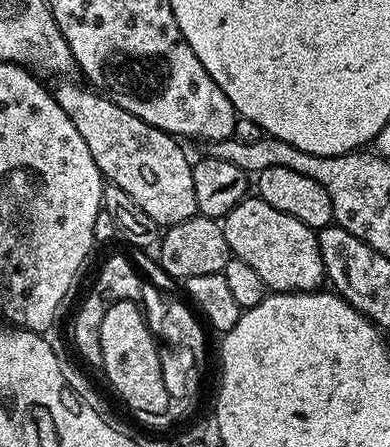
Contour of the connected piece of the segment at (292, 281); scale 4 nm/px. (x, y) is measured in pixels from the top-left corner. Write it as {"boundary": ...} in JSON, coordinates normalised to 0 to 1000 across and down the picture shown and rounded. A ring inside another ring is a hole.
{"boundary":[[[631,438],[572,488],[587,564],[674,624],[682,649],[705,655],[797,655],[826,644],[836,626],[813,521],[767,490],[695,463],[669,441]]]}

